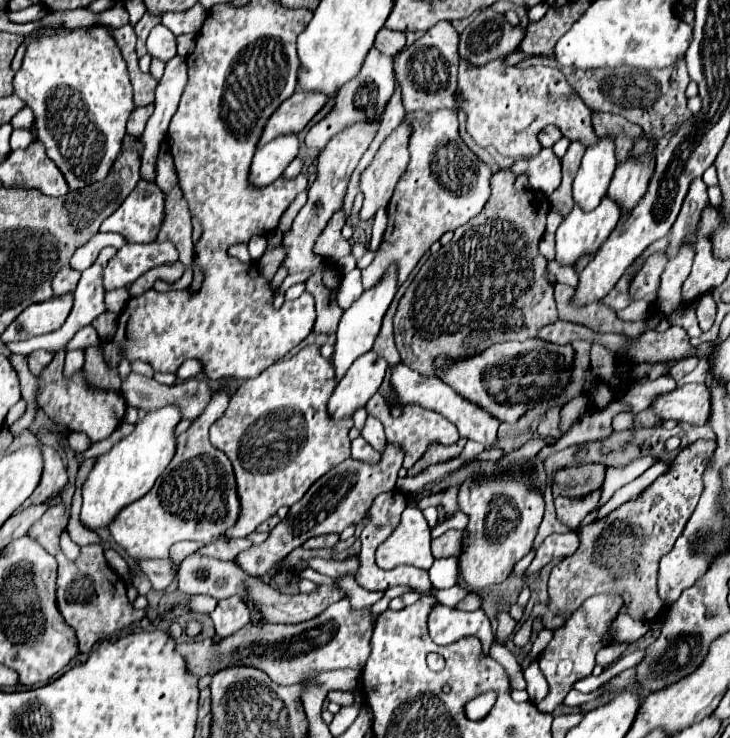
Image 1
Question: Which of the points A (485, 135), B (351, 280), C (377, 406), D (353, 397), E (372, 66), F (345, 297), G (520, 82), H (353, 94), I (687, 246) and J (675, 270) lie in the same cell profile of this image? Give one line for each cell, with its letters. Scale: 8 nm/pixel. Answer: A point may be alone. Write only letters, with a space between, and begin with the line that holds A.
A G
B F
C
D
E H
I J

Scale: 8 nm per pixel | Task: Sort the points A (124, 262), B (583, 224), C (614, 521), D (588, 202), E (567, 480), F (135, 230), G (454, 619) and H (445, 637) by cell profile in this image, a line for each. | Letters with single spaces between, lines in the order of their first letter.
A
B
C
D
E
F
G H

